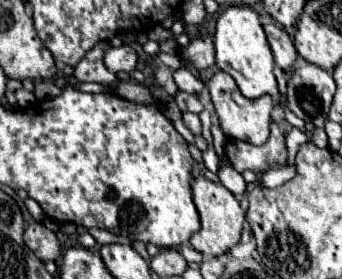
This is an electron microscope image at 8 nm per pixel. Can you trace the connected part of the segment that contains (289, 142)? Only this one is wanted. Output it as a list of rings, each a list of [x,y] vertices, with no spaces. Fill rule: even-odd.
[[[293,127],[287,134],[286,134],[286,146],[288,150],[288,159],[286,161],[286,165],[292,165],[295,162],[295,157],[293,156],[297,153],[299,147],[303,143],[311,142],[311,135],[305,131],[299,130]]]

